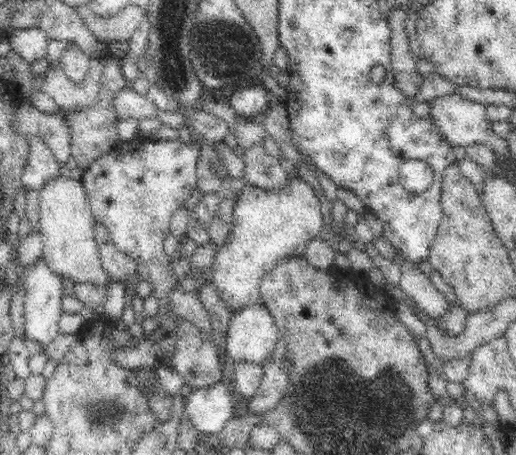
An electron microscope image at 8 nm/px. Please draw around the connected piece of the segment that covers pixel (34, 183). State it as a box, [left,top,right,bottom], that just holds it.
[21,134,58,191]

